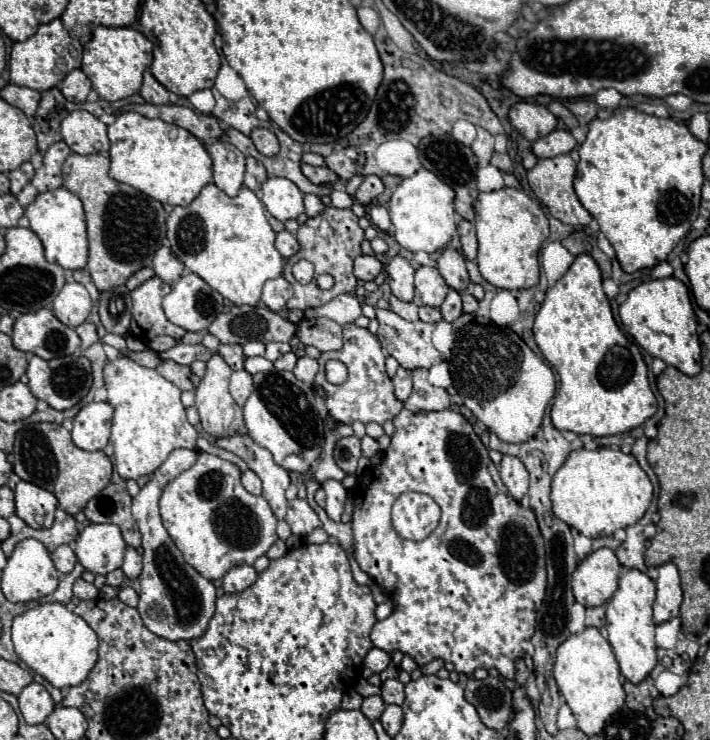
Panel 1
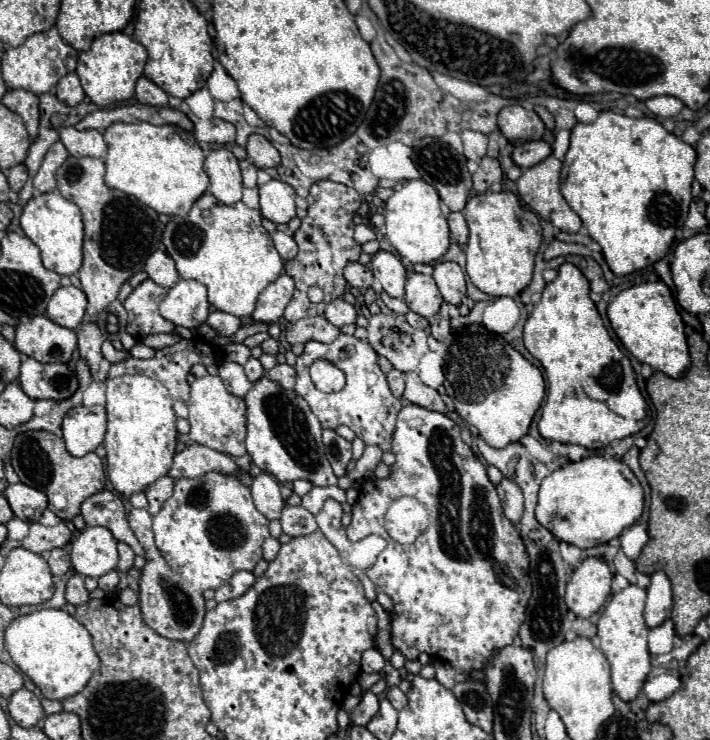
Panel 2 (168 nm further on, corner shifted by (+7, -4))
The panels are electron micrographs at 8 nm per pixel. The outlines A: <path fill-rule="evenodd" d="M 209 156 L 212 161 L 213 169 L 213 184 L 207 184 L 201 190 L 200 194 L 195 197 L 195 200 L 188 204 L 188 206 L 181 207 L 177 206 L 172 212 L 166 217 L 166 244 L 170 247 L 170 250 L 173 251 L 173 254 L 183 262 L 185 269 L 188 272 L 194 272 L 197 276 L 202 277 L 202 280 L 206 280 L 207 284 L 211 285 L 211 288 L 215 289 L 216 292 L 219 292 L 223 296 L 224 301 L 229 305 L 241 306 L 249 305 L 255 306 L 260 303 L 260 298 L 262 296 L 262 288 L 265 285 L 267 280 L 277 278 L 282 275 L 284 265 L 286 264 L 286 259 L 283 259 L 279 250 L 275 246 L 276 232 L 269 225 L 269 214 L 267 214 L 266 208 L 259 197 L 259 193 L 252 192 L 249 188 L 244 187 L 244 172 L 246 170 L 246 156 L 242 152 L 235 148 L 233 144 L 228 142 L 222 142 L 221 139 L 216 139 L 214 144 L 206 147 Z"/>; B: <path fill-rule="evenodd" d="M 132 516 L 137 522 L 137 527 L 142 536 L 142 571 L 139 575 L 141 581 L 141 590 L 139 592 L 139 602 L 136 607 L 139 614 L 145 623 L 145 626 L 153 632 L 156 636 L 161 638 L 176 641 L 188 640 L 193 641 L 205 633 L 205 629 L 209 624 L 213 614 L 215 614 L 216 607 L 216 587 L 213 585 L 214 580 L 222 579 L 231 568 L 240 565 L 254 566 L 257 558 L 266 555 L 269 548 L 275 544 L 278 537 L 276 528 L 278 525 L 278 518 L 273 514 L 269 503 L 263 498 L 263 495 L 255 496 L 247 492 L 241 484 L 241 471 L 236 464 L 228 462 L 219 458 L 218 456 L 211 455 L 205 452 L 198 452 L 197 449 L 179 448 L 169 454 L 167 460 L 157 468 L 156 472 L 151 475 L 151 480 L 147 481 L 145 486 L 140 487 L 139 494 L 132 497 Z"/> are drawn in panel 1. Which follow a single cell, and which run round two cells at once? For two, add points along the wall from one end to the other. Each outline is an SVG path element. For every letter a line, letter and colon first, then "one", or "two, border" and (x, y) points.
A: two, border (213, 184), (230, 196), (244, 187)
B: two, border (198, 452), (194, 463), (162, 489), (158, 505), (162, 525), (182, 557), (212, 581)

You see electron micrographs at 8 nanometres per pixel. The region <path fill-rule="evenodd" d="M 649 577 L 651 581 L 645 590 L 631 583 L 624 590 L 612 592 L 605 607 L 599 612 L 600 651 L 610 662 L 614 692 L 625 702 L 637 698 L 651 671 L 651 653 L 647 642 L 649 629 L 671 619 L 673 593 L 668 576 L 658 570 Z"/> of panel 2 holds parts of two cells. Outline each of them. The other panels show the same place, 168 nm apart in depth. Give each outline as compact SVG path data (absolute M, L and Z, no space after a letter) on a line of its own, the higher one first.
M662 570L654 572L649 577L651 581L647 588L643 618L648 629L652 629L671 619L673 593L670 580Z
M631 583L624 590L612 592L605 607L599 612L600 651L610 662L614 692L625 702L637 698L651 671L651 653L647 642L649 629L643 618L646 598L647 589Z

